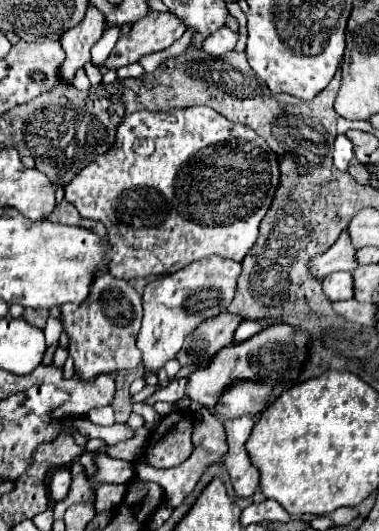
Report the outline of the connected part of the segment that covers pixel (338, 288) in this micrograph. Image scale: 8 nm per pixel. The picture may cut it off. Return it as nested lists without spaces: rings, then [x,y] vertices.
[[[335,272],[323,278],[323,292],[331,302],[353,298],[353,276],[349,272]]]

